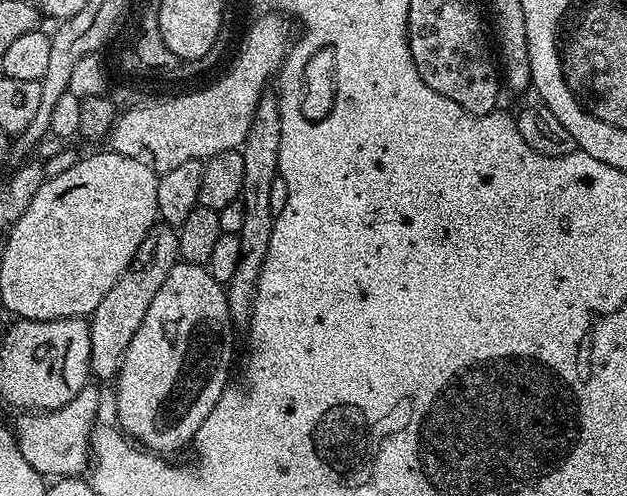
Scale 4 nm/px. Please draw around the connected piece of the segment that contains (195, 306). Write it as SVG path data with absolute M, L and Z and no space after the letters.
M182 260L176 262L169 276L165 276L165 284L157 288L157 296L153 296L153 304L149 304L141 328L133 332L133 340L129 340L129 348L125 348L119 376L114 379L118 429L151 452L179 450L186 442L188 445L197 428L201 428L201 420L213 412L213 404L217 404L221 392L229 385L227 377L235 358L235 333L237 327L231 320L224 283L216 280L206 266Z

